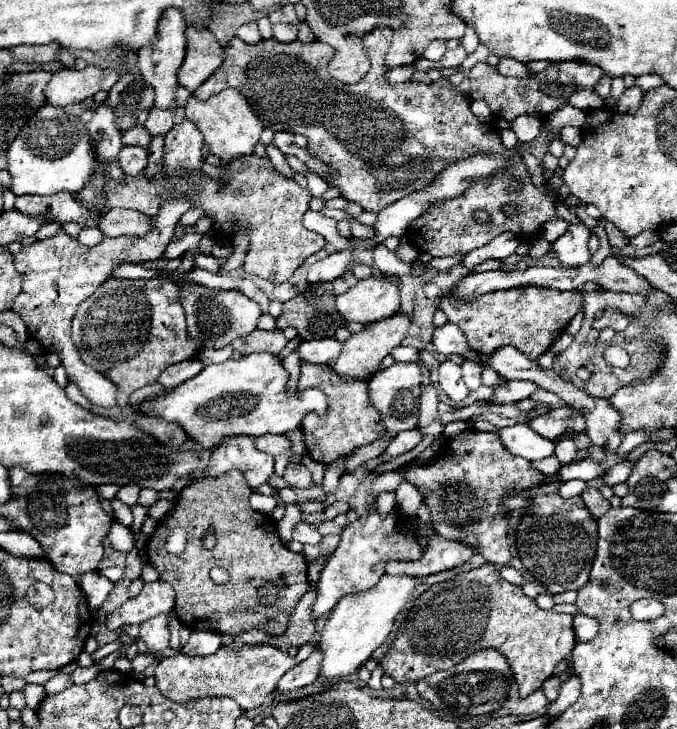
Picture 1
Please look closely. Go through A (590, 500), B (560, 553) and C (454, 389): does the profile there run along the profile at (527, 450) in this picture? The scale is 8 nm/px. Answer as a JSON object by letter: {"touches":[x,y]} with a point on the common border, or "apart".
{"A":"apart","B":"apart","C":"apart"}

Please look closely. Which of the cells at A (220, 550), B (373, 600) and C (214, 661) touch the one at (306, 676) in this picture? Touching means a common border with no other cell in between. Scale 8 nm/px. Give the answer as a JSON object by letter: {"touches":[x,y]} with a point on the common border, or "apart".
{"A":"apart","B":{"touches":[320,662]},"C":{"touches":[279,679]}}

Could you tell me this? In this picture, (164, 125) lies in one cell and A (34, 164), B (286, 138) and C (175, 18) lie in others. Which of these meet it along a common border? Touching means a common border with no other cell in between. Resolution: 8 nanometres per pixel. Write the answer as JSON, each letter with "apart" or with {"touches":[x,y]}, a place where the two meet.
{"A":"apart","B":"apart","C":{"touches":[160,109]}}

